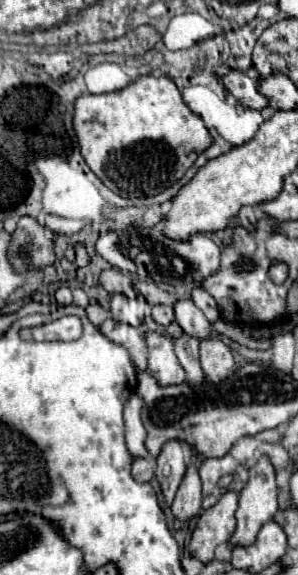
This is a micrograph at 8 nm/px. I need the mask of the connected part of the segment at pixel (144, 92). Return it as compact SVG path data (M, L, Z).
M165 75L139 77L131 85L115 93L81 95L75 101L73 129L77 133L81 155L87 161L89 169L103 181L103 185L107 185L121 197L153 197L163 193L185 175L199 153L213 145L213 137L203 119L185 105L181 91L173 83L173 79Z

